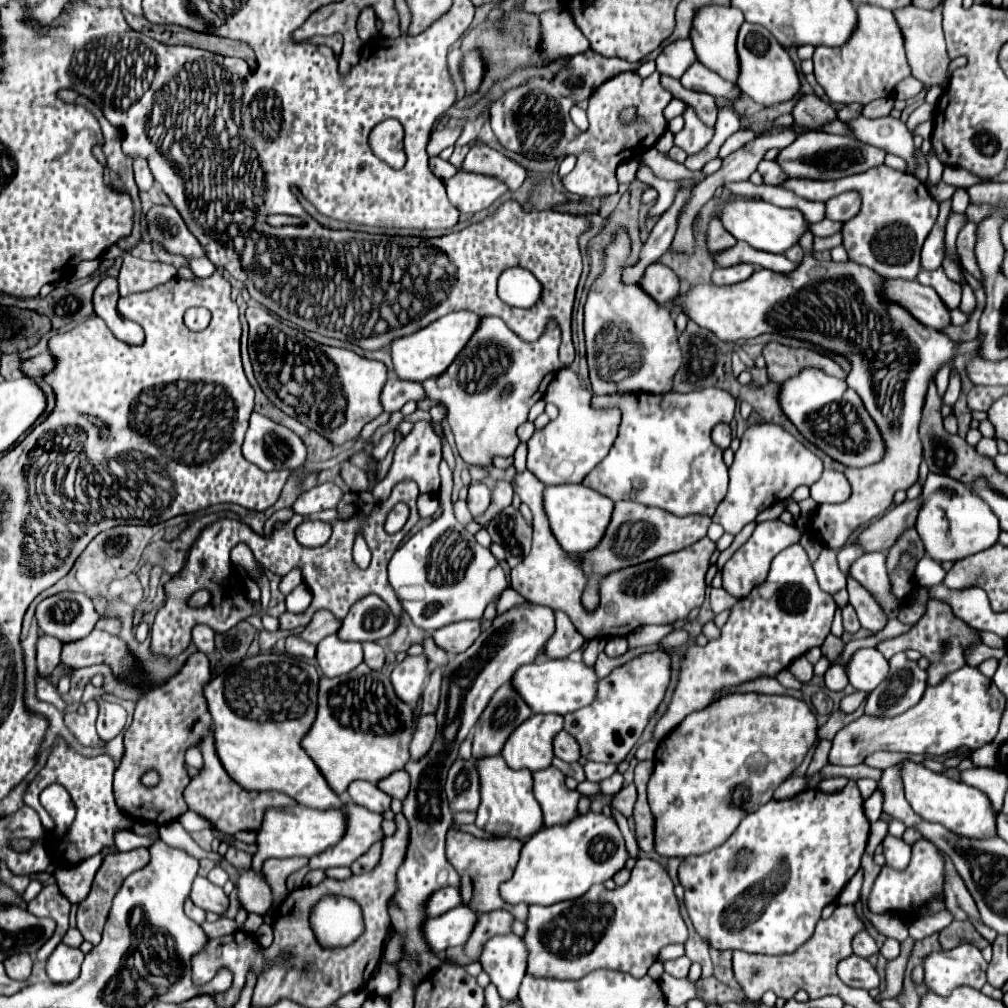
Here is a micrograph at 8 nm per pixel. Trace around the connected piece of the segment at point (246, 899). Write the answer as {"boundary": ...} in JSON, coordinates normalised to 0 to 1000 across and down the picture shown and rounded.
{"boundary":[[[249,861],[237,865],[235,891],[239,901],[245,903],[245,907],[263,909],[273,899],[269,879],[263,875],[259,865],[251,865]]]}

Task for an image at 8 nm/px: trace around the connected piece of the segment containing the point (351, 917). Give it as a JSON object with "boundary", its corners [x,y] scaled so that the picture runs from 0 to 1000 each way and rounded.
{"boundary":[[[322,889],[311,901],[309,919],[320,938],[344,938],[360,923],[358,901],[346,891]]]}

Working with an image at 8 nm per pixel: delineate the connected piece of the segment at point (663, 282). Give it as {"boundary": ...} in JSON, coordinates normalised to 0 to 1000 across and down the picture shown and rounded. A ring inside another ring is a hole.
{"boundary":[[[650,260],[644,264],[644,268],[640,268],[636,276],[636,286],[652,302],[658,304],[658,300],[666,300],[674,292],[674,276],[664,264]]]}

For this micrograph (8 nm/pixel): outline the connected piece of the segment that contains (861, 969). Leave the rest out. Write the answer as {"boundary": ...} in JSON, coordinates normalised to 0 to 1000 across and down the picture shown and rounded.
{"boundary":[[[848,946],[832,954],[830,966],[844,980],[864,982],[864,980],[872,978],[872,968],[870,968],[868,960],[858,950],[852,950]]]}

